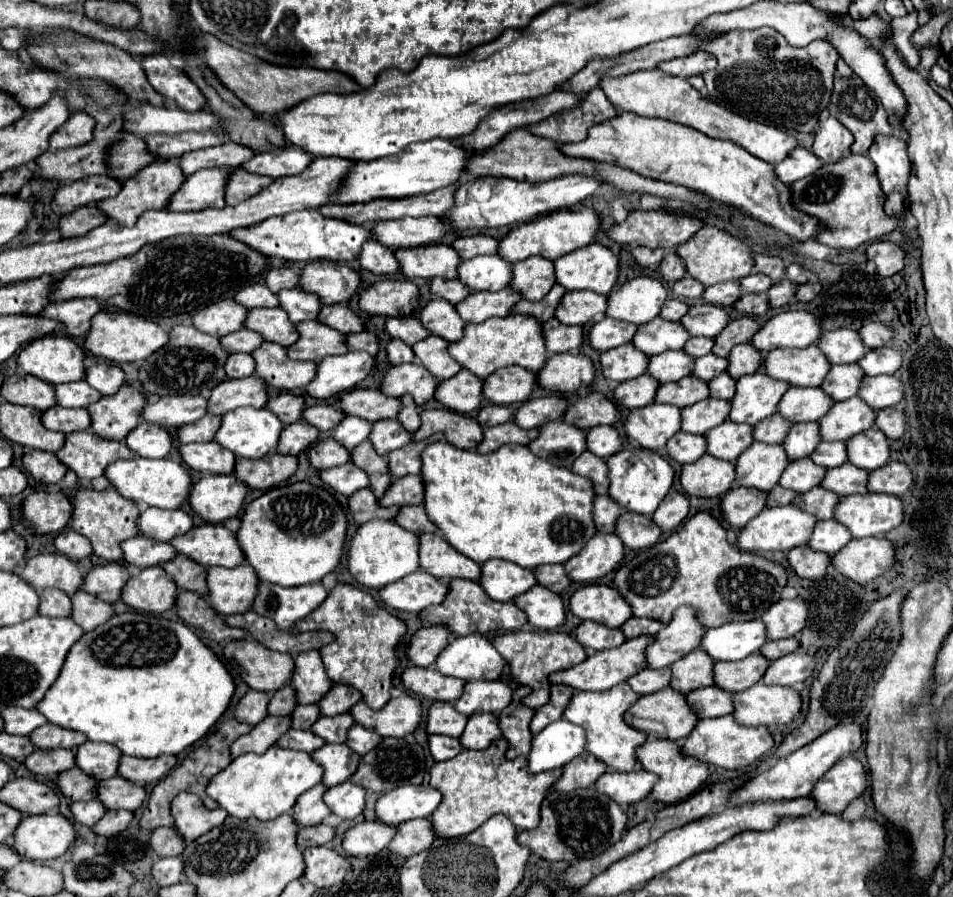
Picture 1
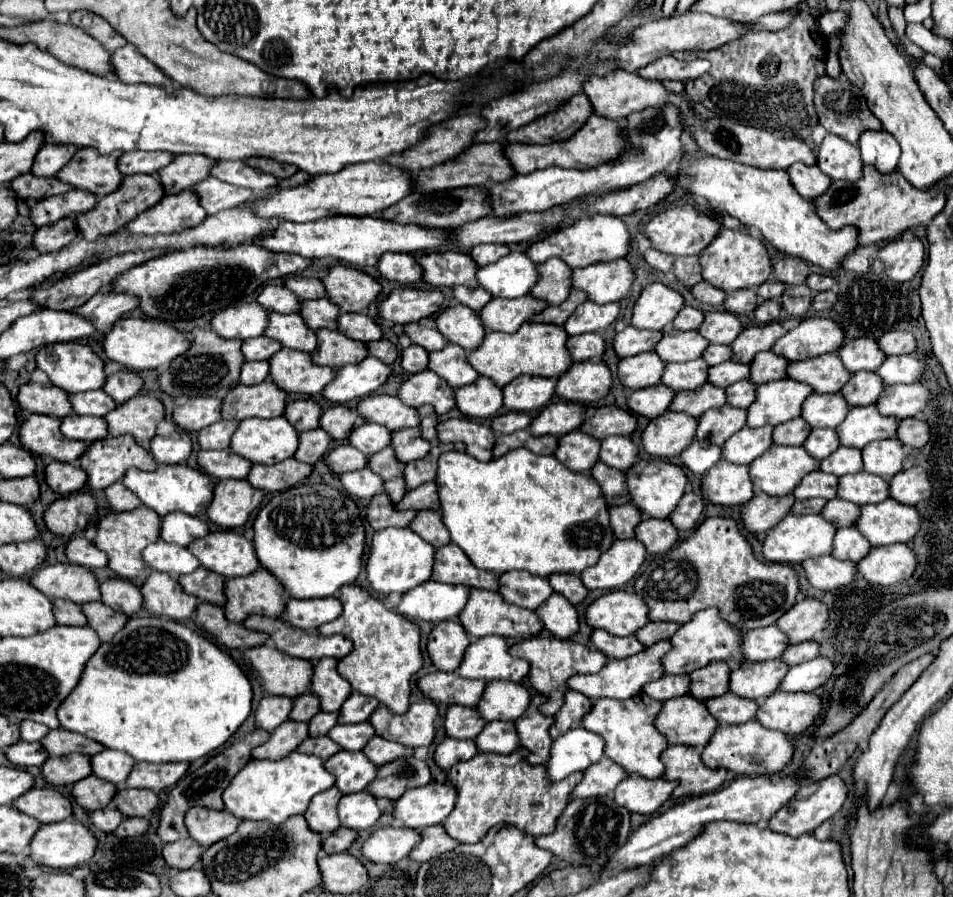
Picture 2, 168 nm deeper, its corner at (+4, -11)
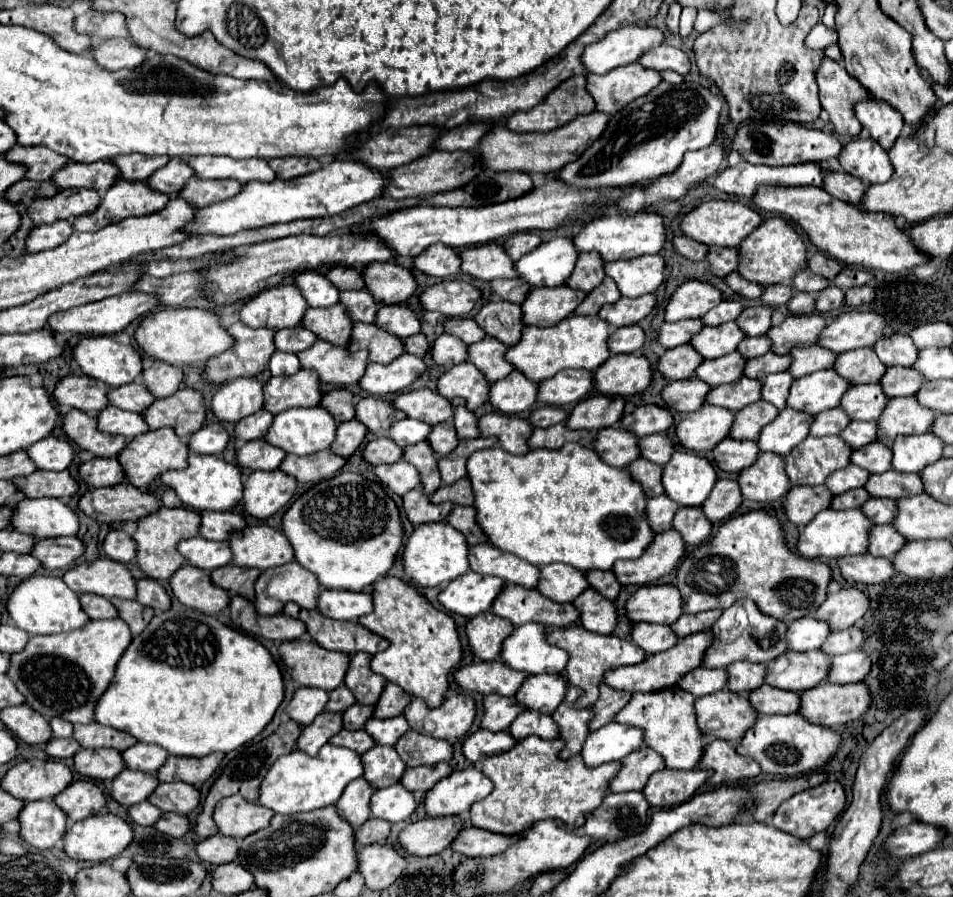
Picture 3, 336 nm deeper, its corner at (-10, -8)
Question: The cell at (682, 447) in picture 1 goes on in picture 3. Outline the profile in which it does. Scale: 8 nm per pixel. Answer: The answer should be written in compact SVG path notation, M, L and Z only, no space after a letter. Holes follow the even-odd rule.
M727 437L713 449L713 457L723 471L739 473L757 461L759 447L755 441L737 441Z

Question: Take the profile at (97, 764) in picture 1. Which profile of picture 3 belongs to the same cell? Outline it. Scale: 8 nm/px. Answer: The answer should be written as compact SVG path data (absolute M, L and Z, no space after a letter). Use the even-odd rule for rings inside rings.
M137 743L131 749L123 751L123 759L127 767L147 773L155 773L167 761L167 757L169 757L167 749L151 743Z

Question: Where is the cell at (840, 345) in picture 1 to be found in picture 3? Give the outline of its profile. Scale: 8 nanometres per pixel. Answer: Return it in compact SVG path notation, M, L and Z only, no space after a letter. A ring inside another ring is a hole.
M909 335L883 337L883 341L877 341L873 349L885 365L911 367L919 355L919 349L915 347L915 343L911 341Z

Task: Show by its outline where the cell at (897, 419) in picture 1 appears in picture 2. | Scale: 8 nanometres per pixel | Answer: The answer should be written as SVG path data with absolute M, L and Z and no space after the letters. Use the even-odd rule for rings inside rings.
M905 418L897 426L897 440L909 448L921 448L929 440L929 426L917 418Z

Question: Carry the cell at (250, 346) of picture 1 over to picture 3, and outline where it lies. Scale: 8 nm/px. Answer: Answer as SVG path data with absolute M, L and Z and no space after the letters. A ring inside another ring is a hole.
M291 327L291 329L281 329L275 335L275 345L279 351L291 351L291 353L299 353L309 349L313 343L317 341L317 335L305 327Z

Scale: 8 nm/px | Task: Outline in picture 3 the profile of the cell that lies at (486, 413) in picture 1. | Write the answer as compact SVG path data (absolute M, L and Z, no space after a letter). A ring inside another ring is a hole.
M539 407L531 413L529 421L533 427L551 427L557 423L565 423L567 421L567 411L559 409L559 407Z

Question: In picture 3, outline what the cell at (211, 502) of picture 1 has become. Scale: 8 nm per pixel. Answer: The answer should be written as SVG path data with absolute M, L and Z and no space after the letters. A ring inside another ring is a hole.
M253 471L245 481L243 509L257 519L269 519L297 493L299 481L285 471Z

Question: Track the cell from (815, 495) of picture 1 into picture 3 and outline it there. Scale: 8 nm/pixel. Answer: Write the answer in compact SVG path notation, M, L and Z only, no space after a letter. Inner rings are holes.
M873 497L861 509L875 523L893 523L897 517L897 501L895 499L875 499Z

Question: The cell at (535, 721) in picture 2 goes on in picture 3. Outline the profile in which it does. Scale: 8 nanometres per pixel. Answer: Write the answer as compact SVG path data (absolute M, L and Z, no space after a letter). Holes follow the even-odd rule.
M571 687L563 705L553 713L555 721L561 727L561 737L565 739L565 749L559 753L559 757L569 759L577 753L581 753L581 747L589 735L589 721L593 719L593 709L577 709L575 701L583 695L583 689Z

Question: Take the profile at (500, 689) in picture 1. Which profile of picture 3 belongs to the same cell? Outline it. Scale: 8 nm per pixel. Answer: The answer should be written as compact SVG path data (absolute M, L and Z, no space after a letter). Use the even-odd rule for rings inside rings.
M529 675L515 697L527 709L539 709L539 713L549 713L551 715L561 705L561 701L565 699L567 689L569 689L569 683L565 681L563 675Z

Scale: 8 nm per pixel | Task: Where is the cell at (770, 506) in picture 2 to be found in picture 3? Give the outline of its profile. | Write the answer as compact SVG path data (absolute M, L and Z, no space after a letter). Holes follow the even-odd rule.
M793 487L787 493L785 501L785 515L791 523L803 527L809 521L815 519L815 515L823 509L827 509L833 501L833 493L825 487Z

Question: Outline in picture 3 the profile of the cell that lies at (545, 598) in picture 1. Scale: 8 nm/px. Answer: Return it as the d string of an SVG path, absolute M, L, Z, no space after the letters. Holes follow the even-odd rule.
M595 589L583 591L583 595L575 599L575 605L581 613L581 623L585 629L603 633L603 635L611 635L613 629L617 627L615 601L603 597Z

